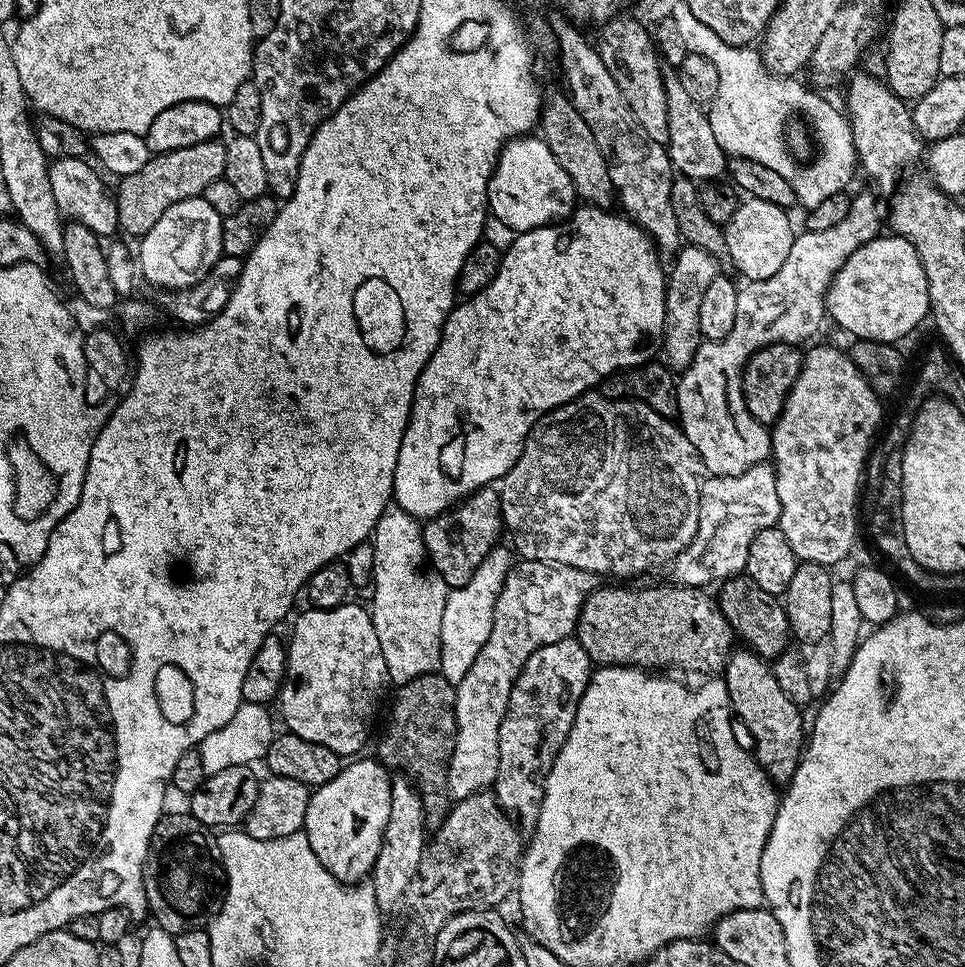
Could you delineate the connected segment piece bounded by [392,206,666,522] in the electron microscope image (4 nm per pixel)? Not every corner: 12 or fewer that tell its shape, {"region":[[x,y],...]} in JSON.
{"region":[[627,215],[517,235],[416,383],[395,507],[503,480],[664,342]]}

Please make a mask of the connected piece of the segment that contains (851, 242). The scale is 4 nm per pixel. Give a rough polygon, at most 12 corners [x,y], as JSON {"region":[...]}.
{"region":[[868,192],[738,294],[734,327],[679,373],[678,423],[714,476],[765,463],[744,366],[826,320],[828,287],[881,235]]}

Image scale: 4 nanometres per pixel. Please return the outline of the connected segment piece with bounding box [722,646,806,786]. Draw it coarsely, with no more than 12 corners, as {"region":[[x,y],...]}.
{"region":[[747,646],[722,679],[760,769],[787,786],[806,720]]}

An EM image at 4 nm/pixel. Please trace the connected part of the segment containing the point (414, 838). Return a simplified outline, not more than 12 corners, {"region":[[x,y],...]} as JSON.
{"region":[[392,776],[390,818],[370,873],[388,914],[422,862],[424,800]]}

